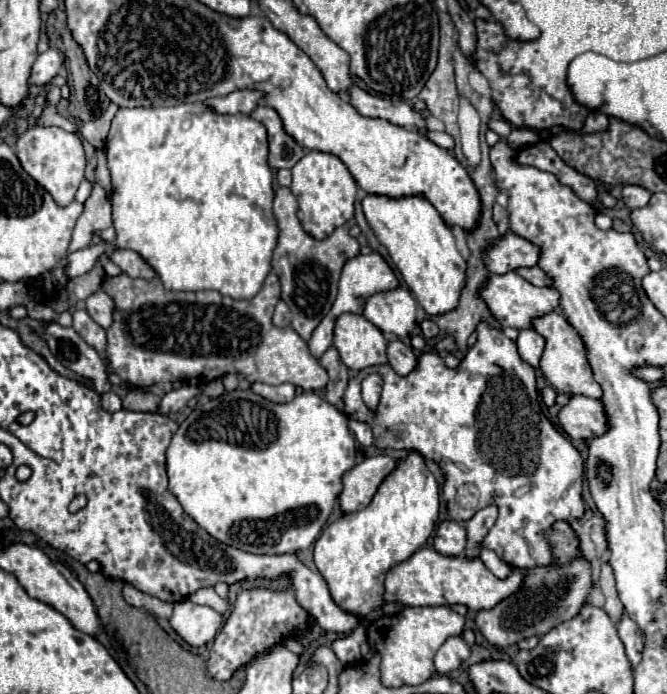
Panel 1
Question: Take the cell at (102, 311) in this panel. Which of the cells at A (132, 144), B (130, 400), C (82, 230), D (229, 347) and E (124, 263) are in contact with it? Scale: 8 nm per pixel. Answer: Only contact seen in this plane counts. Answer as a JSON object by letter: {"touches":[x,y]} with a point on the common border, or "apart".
{"A":"apart","B":"apart","C":"apart","D":{"touches":[113,306]},"E":"apart"}

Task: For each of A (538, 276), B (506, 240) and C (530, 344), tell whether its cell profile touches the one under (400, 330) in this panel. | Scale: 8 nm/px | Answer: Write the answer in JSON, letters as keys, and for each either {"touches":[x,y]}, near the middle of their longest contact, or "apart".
{"A":"apart","B":"apart","C":"apart"}

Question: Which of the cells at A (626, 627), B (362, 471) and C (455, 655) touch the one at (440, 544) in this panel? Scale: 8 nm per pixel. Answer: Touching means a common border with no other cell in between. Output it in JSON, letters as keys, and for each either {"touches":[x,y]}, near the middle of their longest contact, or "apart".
{"A":"apart","B":"apart","C":"apart"}

